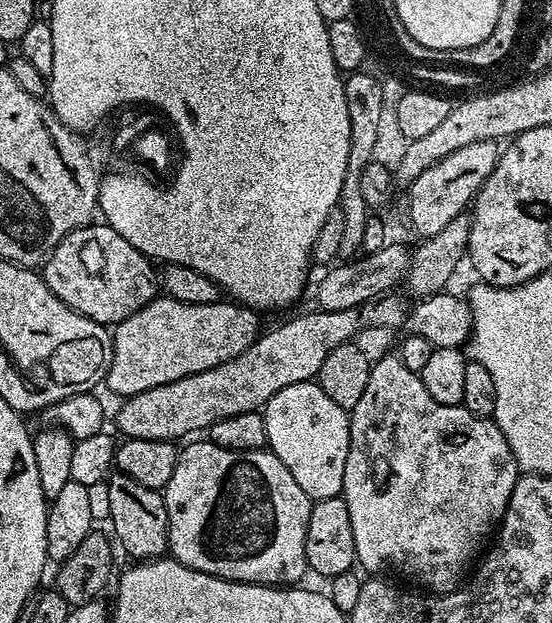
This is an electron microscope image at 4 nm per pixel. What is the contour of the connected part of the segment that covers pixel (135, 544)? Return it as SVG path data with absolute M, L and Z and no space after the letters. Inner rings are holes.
M114 475L105 482L108 487L111 513L109 524L114 524L113 536L118 536L117 544L135 562L152 561L161 558L167 552L170 543L168 527L168 511L166 498L159 490L144 487L144 483L136 483L136 479Z

